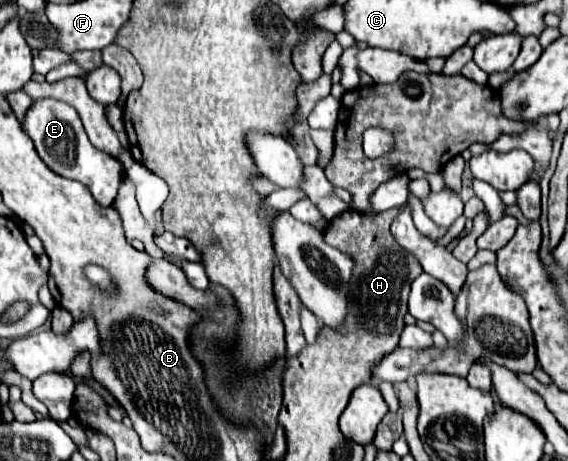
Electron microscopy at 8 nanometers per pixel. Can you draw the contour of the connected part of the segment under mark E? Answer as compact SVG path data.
M37 99L27 109L21 127L31 137L39 157L45 161L45 165L51 171L55 171L67 179L75 179L75 181L83 183L99 205L109 207L113 203L113 199L119 191L119 183L123 179L123 165L115 157L111 157L91 145L79 115L71 105L57 101L57 99Z

